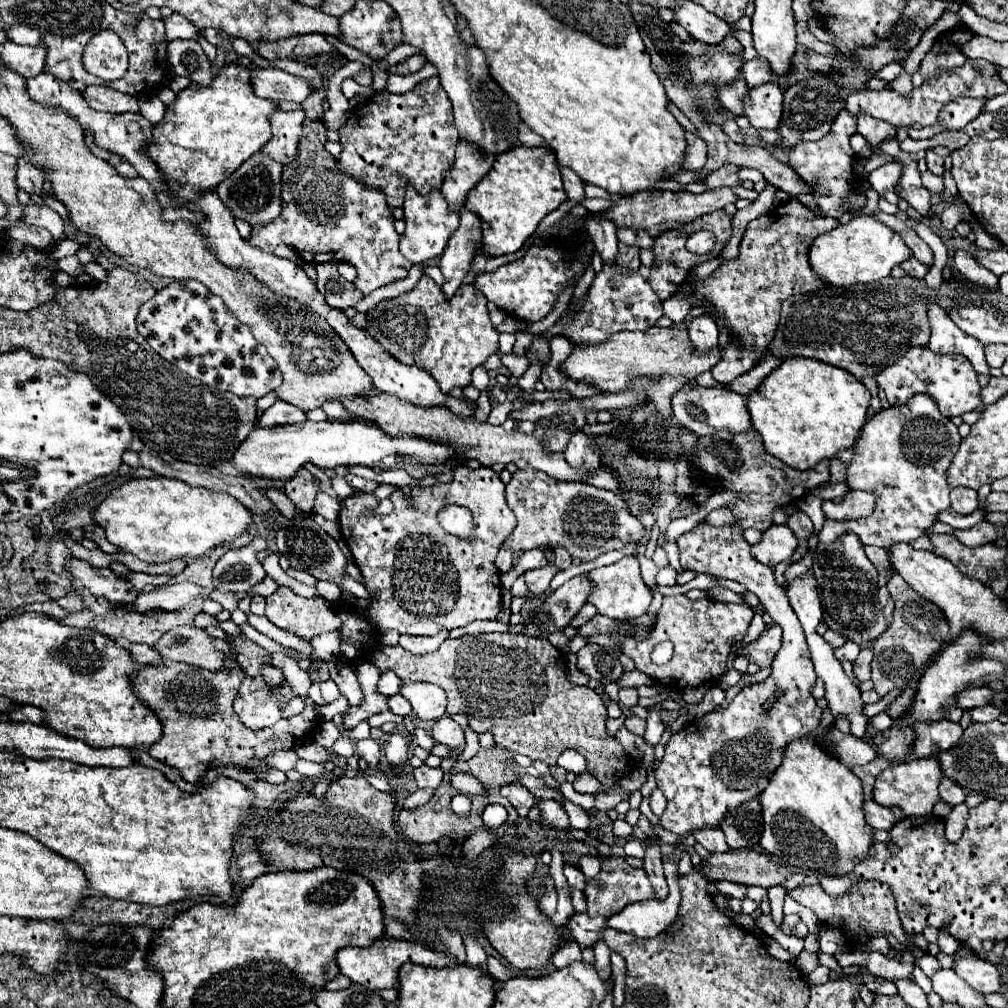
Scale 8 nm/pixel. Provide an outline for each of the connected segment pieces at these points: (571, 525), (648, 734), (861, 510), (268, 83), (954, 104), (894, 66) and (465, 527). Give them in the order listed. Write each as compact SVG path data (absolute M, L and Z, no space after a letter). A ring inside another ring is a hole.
M531 465L517 469L505 491L507 505L517 515L517 527L503 547L509 545L515 555L527 549L553 549L565 545L573 557L593 559L643 537L641 521L629 515L625 503L613 491L597 489L579 481L559 481Z
M649 711L647 713L647 731L643 733L643 741L649 745L657 745L663 731L665 731L665 727L663 727L661 715L657 711Z
M851 491L845 495L841 503L825 501L823 503L823 513L827 519L835 521L849 521L849 519L859 519L859 517L869 517L877 505L877 493L869 491Z
M247 65L251 71L251 89L257 97L279 101L305 101L313 91L309 89L309 83L301 77L289 75L281 69L273 67L257 67L257 65Z
M959 97L959 99L951 101L949 105L945 105L945 109L941 109L937 119L939 119L939 123L943 125L945 131L961 129L981 113L983 105L985 105L985 99Z
M890 63L889 65L885 65L881 71L876 73L875 77L890 82L900 75L902 69L903 67L898 63Z
M447 505L439 513L439 523L447 533L453 533L457 537L471 537L473 533L473 519L469 509Z

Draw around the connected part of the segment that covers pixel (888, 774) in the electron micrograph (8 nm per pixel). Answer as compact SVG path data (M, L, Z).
M935 757L929 759L913 759L909 763L893 765L881 771L875 779L873 787L873 801L883 807L901 807L907 817L925 817L931 815L933 805L939 801L937 787L941 783L941 767Z

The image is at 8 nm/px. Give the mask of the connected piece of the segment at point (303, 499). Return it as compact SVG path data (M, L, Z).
M299 469L293 481L285 483L285 495L305 513L311 511L313 499L317 495L317 487L313 485L313 475L307 469Z

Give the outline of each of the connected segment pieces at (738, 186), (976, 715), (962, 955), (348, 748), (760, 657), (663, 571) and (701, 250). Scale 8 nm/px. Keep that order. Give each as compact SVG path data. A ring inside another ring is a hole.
M723 165L721 169L709 173L703 183L705 183L709 189L729 187L729 189L733 189L733 191L739 195L739 198L755 201L759 194L754 189L745 189L742 186L741 179L737 177L737 171L739 171L737 165Z
M983 705L983 707L975 707L971 709L971 717L973 721L979 721L979 723L989 723L989 721L995 721L997 717L1001 715L1001 711L993 705Z
M959 945L959 949L953 953L953 957L955 957L953 971L969 987L973 987L979 993L997 993L1001 989L1001 975L995 965L969 953L969 949L965 945Z
M343 736L339 739L332 749L337 753L345 757L351 757L354 755L355 747L354 743L351 742L347 737Z
M775 625L771 629L765 629L765 633L759 639L737 649L735 657L747 657L760 668L767 668L771 666L779 647L781 647L781 627Z
M667 565L667 567L661 567L659 573L657 573L657 585L675 585L675 577L677 577L677 571Z
M695 231L687 239L687 249L697 255L709 253L713 249L713 245L715 245L715 235L711 231Z

